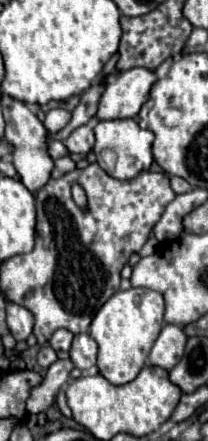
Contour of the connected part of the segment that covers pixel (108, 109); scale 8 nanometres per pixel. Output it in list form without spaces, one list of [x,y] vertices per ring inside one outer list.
[[[132,68],[110,80],[102,92],[96,120],[124,120],[136,118],[140,106],[148,100],[150,86],[156,82],[154,72],[146,68]]]

